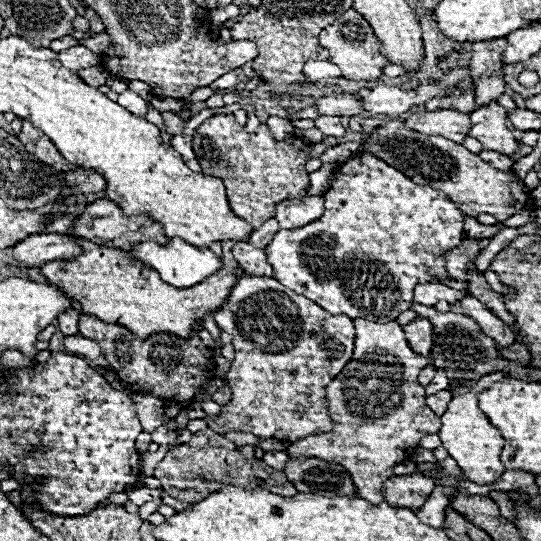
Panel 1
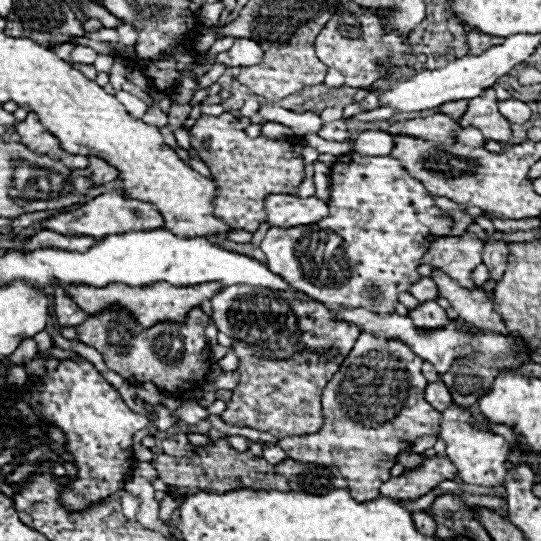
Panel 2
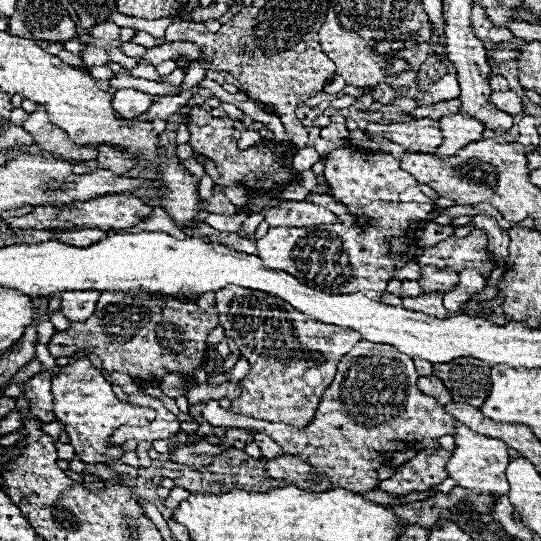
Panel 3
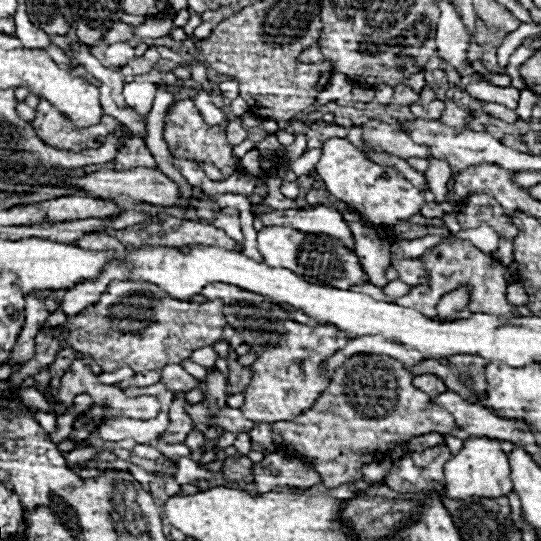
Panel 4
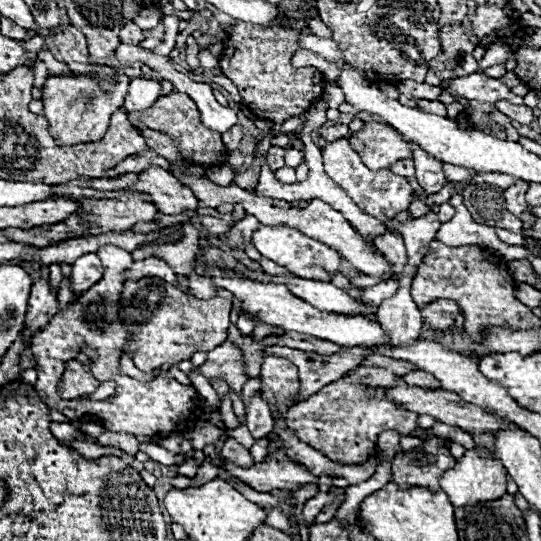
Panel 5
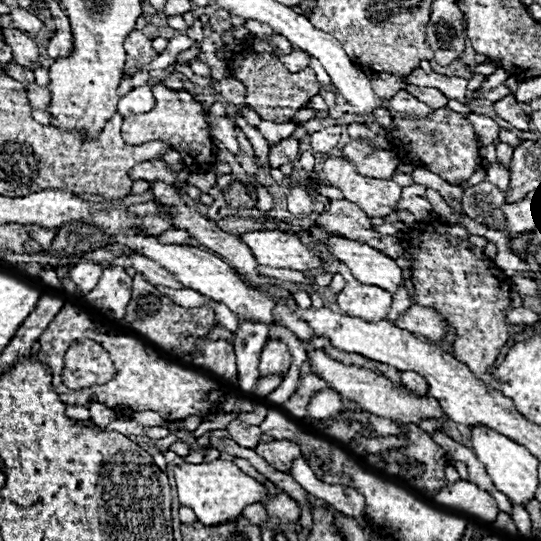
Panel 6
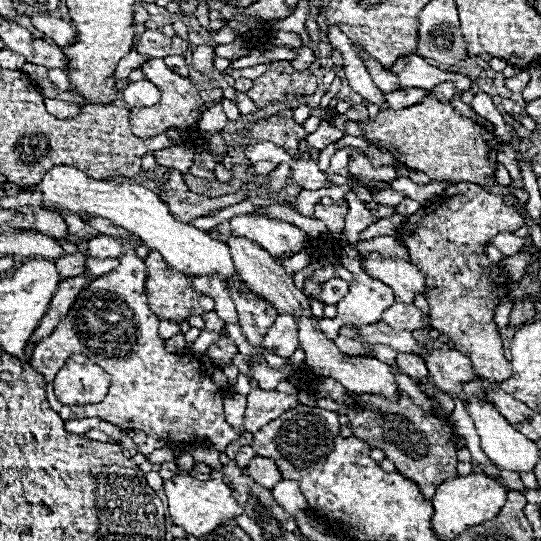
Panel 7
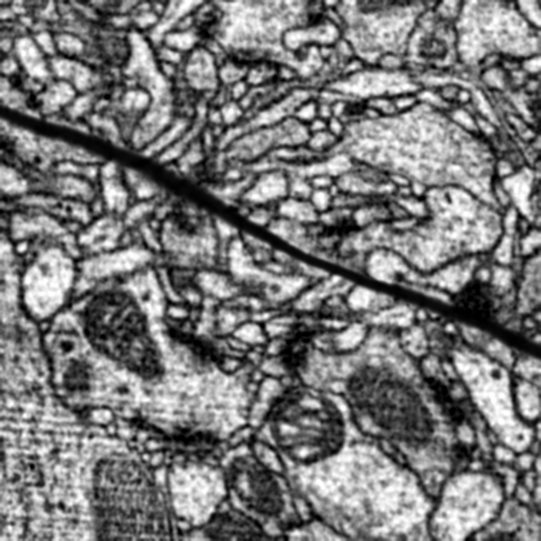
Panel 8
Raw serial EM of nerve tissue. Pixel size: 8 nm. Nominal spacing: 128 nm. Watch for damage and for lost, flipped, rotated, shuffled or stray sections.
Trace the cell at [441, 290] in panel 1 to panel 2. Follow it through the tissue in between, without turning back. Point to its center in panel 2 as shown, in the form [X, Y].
[424, 291]

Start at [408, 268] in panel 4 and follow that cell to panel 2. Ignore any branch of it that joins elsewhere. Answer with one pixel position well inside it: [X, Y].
[476, 308]

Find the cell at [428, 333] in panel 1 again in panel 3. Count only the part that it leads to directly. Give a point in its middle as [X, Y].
[430, 303]

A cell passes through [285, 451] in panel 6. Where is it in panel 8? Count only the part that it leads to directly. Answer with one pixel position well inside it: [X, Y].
[266, 455]

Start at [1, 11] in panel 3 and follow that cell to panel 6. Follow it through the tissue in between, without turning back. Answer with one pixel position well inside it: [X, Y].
[25, 21]

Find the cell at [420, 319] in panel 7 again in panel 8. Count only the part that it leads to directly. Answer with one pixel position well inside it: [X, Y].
[403, 314]

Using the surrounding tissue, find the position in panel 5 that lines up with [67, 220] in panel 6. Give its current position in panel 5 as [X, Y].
[75, 203]

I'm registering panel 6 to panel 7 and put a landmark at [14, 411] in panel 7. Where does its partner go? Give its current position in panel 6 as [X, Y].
[20, 399]

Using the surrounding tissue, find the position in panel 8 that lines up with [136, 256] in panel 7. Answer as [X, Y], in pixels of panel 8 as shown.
[144, 237]

